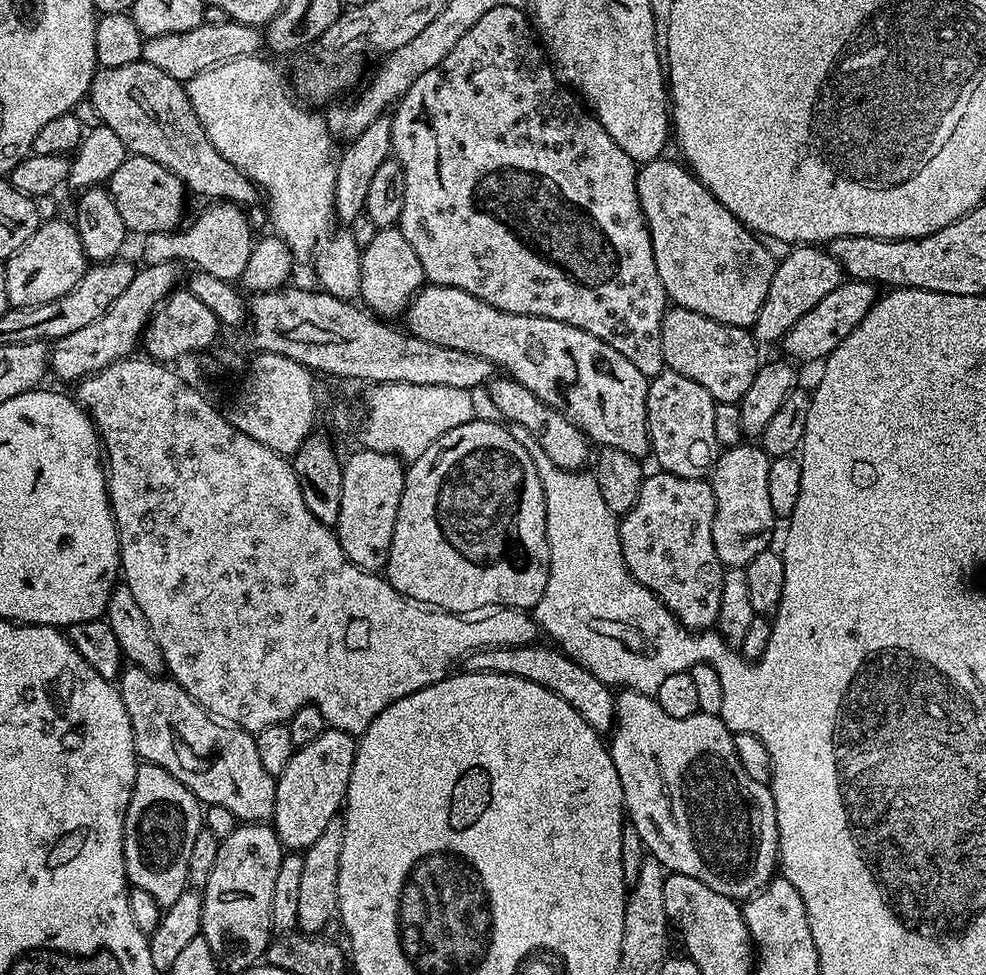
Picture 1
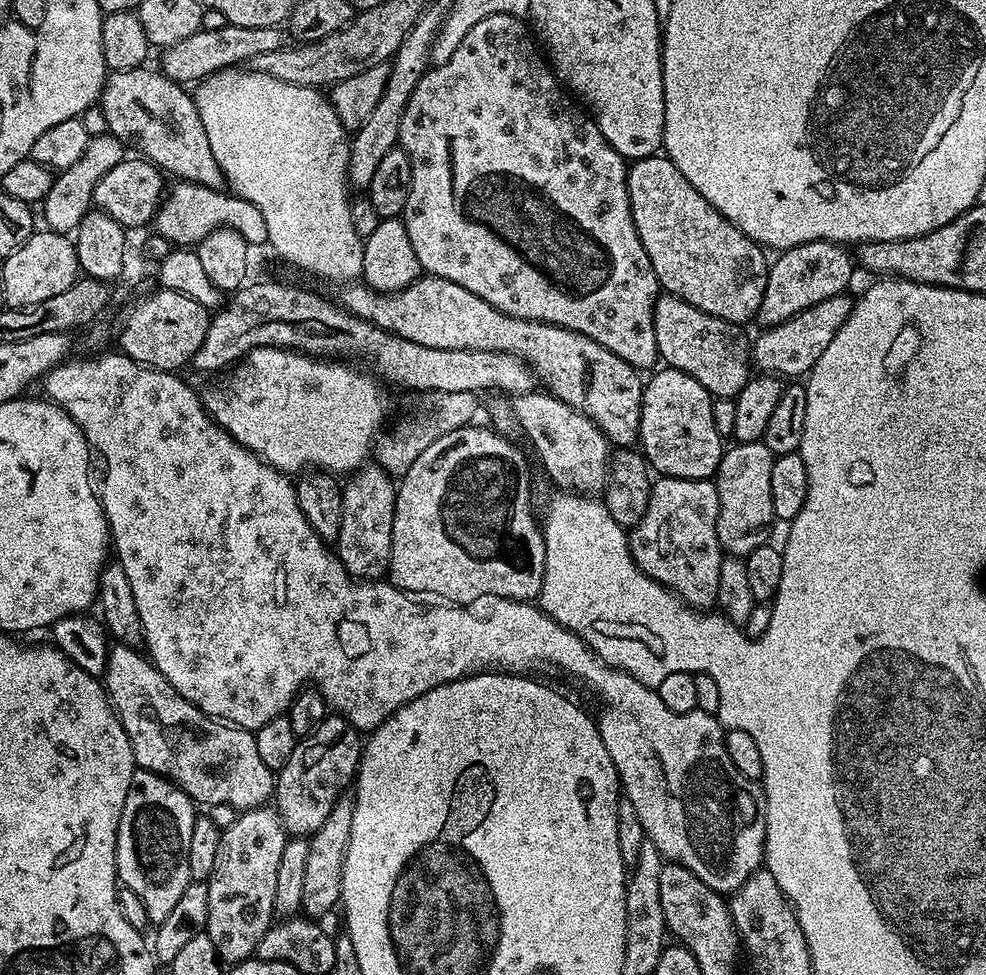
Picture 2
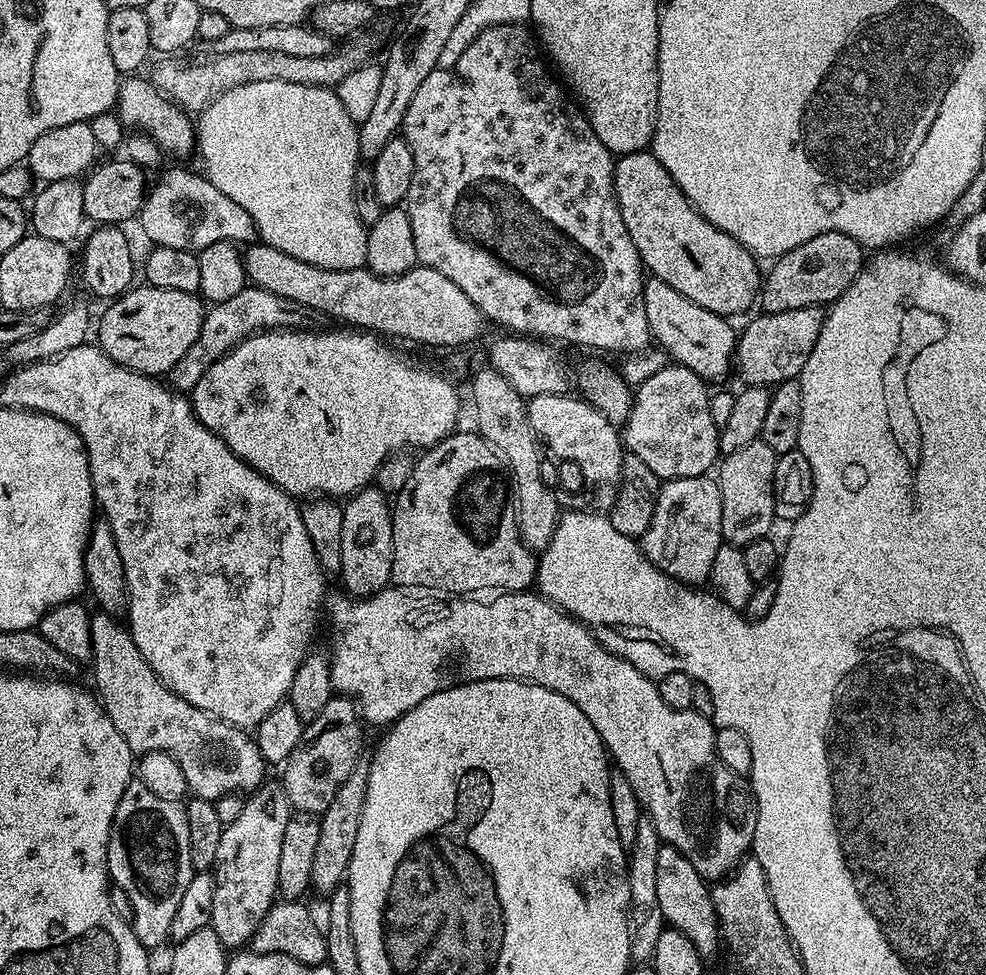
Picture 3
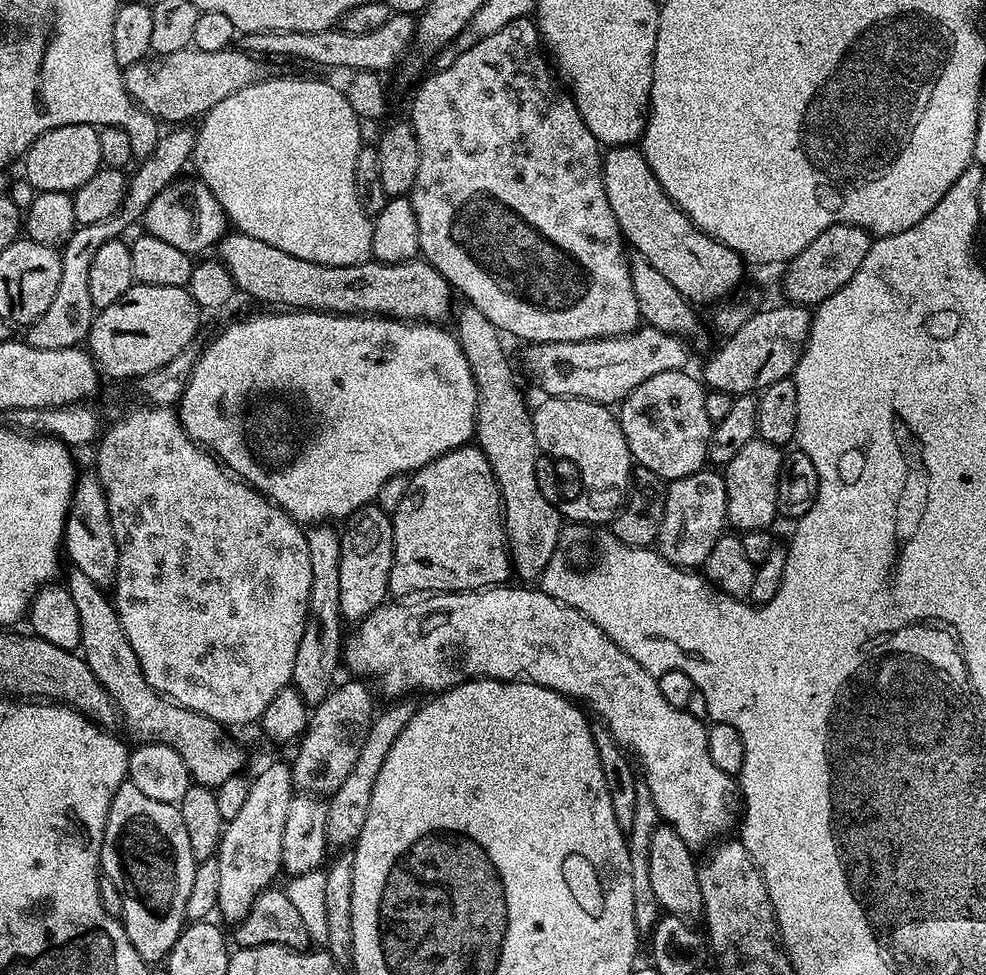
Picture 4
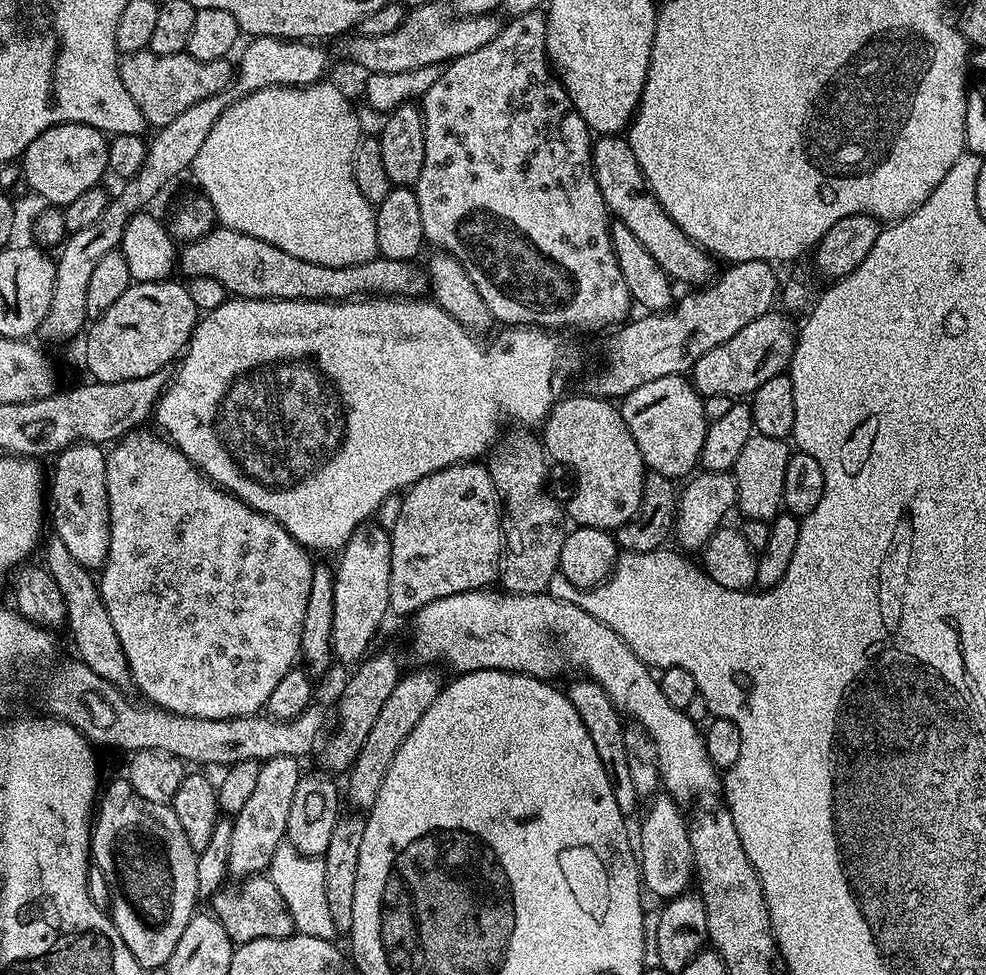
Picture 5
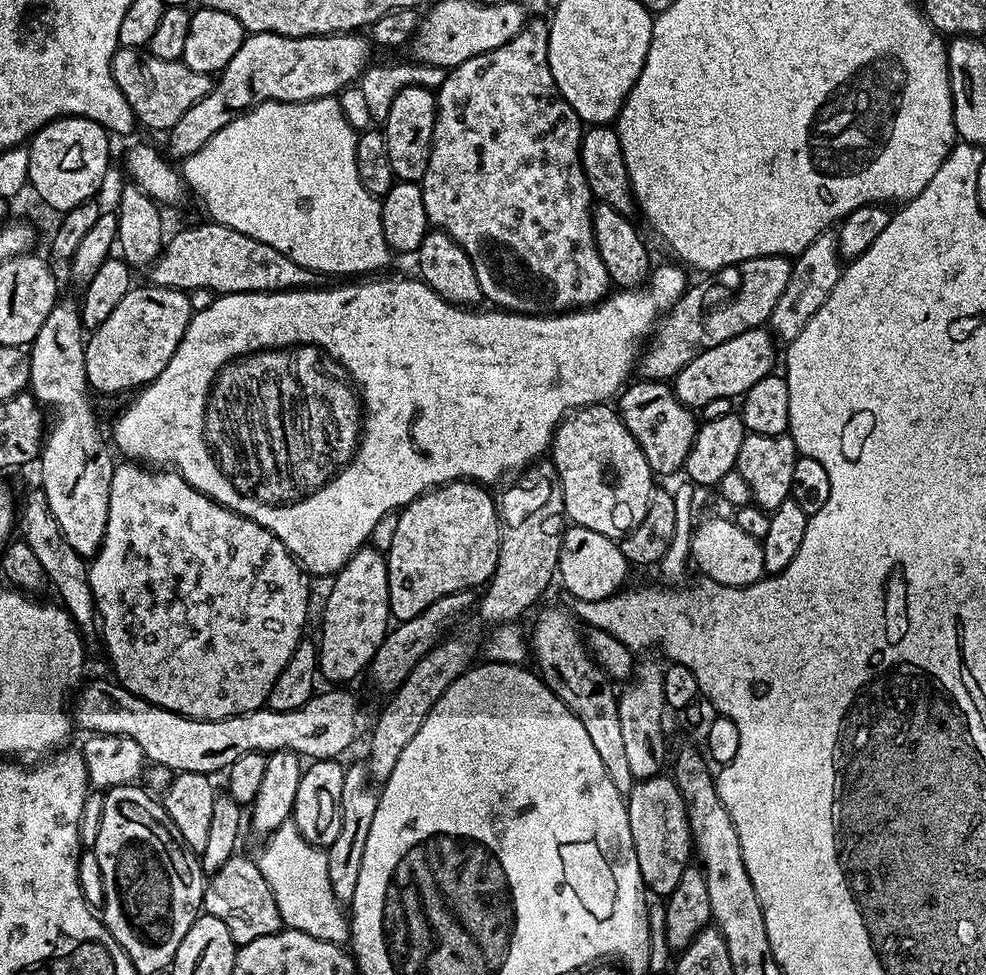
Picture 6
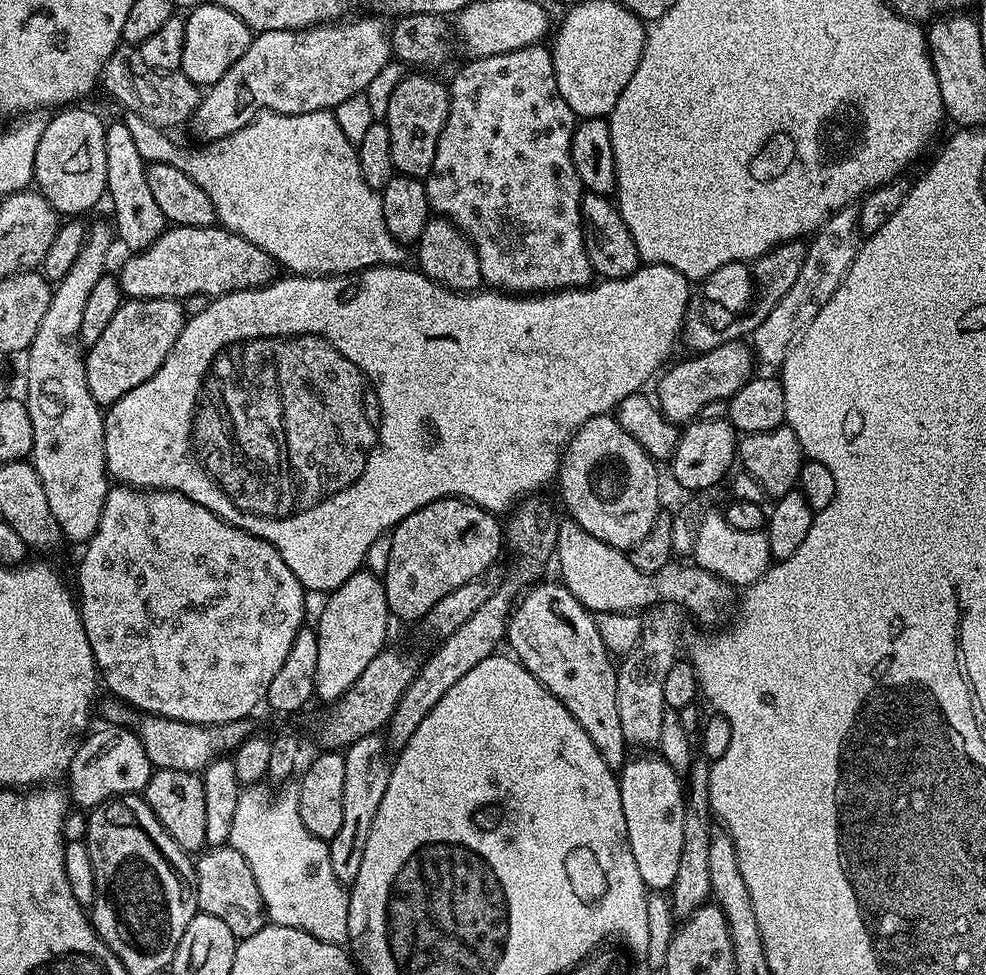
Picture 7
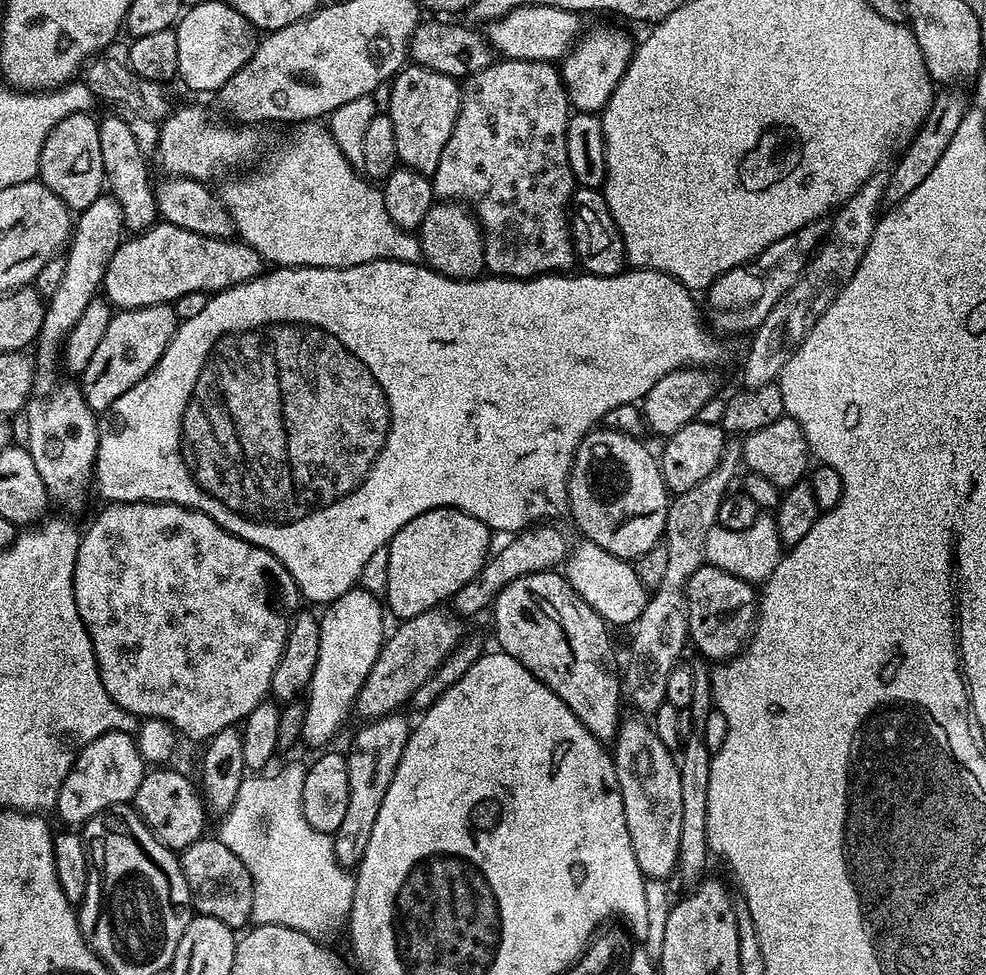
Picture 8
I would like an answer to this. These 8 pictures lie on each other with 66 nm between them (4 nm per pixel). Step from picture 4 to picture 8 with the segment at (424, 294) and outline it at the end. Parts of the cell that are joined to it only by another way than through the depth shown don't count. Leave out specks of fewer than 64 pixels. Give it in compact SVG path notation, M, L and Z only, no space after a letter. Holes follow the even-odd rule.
M157 222L145 232L129 235L121 243L114 258L110 258L110 266L106 266L102 296L116 310L145 308L155 304L172 304L178 298L182 298L182 294L225 292L228 288L250 282L256 276L261 275L265 268L266 261L258 254L258 250L254 250L239 238L230 240L206 238L202 234L182 230L173 224Z

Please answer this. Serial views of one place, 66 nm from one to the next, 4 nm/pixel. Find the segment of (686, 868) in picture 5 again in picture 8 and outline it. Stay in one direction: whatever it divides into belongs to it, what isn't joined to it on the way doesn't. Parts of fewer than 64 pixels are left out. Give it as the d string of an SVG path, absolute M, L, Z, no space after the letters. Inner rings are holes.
M621 719L620 729L614 741L614 759L618 786L622 794L622 806L626 810L626 830L630 830L630 846L634 846L634 858L640 867L640 873L650 880L667 881L668 875L676 872L676 863L680 857L680 839L682 838L682 778L680 766L673 749L662 746L655 727L647 719Z

